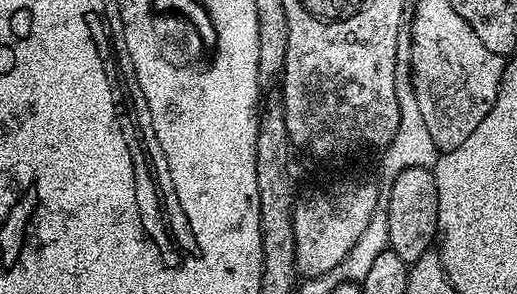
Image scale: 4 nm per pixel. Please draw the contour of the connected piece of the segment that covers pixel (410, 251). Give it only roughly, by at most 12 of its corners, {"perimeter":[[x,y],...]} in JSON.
{"perimeter":[[428,168],[403,170],[390,190],[388,251],[413,264],[439,236]]}

